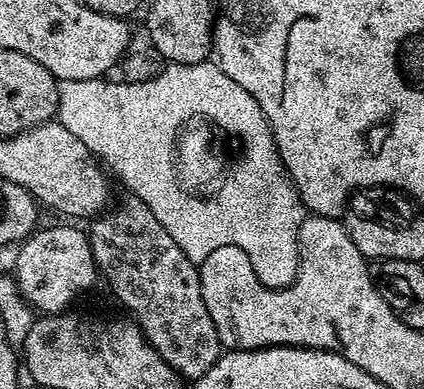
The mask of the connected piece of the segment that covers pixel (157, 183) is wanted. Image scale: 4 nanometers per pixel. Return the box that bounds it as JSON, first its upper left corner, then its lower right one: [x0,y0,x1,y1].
[56,59,308,289]

